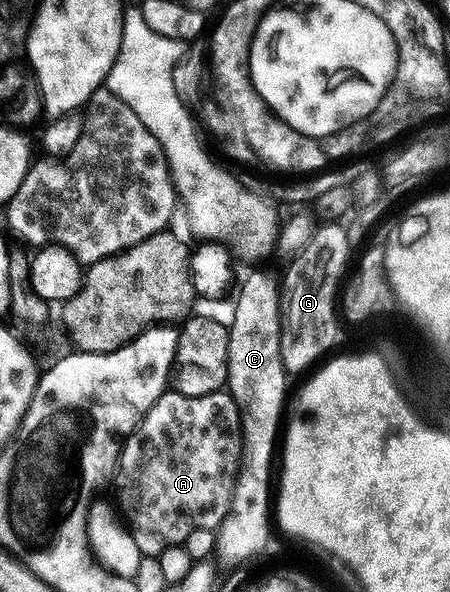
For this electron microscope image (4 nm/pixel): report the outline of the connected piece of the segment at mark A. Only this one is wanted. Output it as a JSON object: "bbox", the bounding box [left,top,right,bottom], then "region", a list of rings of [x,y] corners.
{"bbox":[114,392,242,556],"region":[[[165,392],[144,414],[136,429],[123,439],[114,486],[120,489],[120,506],[124,509],[132,542],[144,556],[159,556],[166,548],[184,543],[194,528],[216,530],[228,514],[232,483],[236,477],[242,435],[240,409],[227,392],[182,394]]]}

